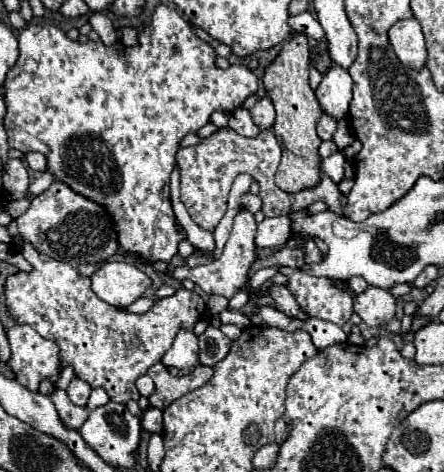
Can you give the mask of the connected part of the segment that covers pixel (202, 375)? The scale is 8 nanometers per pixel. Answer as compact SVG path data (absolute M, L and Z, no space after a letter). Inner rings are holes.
M158 362L149 368L147 374L155 382L155 392L149 396L149 402L155 408L165 410L173 400L177 400L177 398L185 396L187 392L193 392L199 386L207 384L213 376L213 368L199 364L185 376L171 376L167 367L162 362Z

